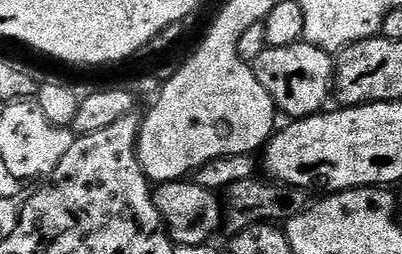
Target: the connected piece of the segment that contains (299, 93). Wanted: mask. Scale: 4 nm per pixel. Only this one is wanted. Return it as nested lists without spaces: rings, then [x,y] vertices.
[[[300,42],[293,46],[277,46],[276,48],[266,48],[253,61],[255,77],[261,86],[273,98],[276,109],[283,112],[287,118],[302,118],[313,116],[324,111],[323,104],[333,92],[335,82],[335,61],[332,53],[324,48],[317,47],[316,44]]]

